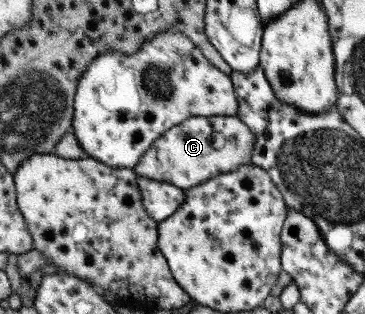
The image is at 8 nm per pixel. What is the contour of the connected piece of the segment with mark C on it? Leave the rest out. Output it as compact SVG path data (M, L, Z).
M194 116L167 128L140 155L132 169L136 175L173 184L176 188L187 189L203 183L218 173L232 172L243 164L250 163L252 143L254 143L252 131L241 120L238 120L237 116Z

